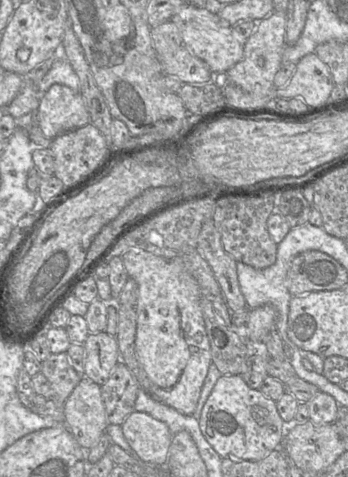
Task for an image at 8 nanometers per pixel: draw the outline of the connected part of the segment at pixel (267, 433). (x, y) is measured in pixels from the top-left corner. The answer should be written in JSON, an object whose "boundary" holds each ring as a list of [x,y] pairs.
{"boundary":[[[222,375],[215,383],[200,417],[200,430],[221,458],[260,461],[273,450],[281,448],[290,424],[285,423],[277,411],[276,402],[263,395],[259,389],[250,388],[240,375]]]}

